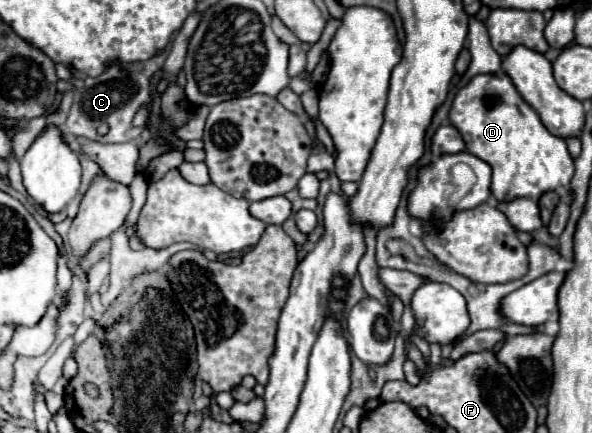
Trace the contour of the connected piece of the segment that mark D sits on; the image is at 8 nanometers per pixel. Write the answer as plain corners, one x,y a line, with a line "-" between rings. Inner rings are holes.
505,71
473,77
457,93
457,97
453,101
453,109
449,113
449,119
463,135
467,151
491,165
491,169
493,169
491,191
495,195
495,199
511,201
515,197
541,197
545,191
569,187
569,181
573,177
573,159
567,151
565,139
555,137
547,131
547,127
541,123
539,115
517,93
517,89
513,87
513,83

